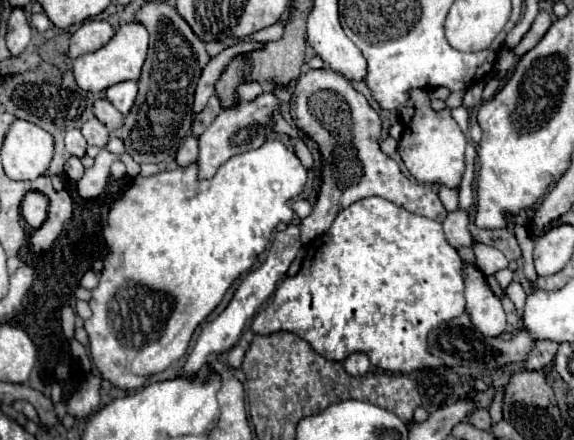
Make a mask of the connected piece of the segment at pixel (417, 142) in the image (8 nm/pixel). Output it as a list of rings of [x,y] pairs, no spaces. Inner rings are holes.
[[[418,89],[410,93],[410,99],[416,105],[416,115],[412,121],[404,127],[404,133],[398,143],[398,153],[410,171],[410,175],[420,183],[440,183],[446,187],[458,187],[460,179],[464,175],[464,151],[466,151],[466,137],[460,131],[458,123],[452,119],[450,111],[458,105],[462,105],[464,93],[452,93],[446,101],[446,107],[442,111],[434,111],[430,107],[428,91]]]

